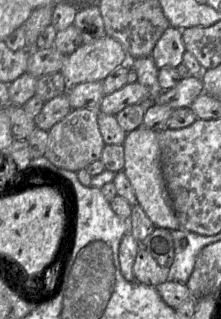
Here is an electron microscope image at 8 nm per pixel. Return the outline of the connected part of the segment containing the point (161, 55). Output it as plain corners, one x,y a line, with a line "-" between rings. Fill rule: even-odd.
170,26
157,41
151,57
158,69
162,67
176,68
183,62
185,51
182,30

